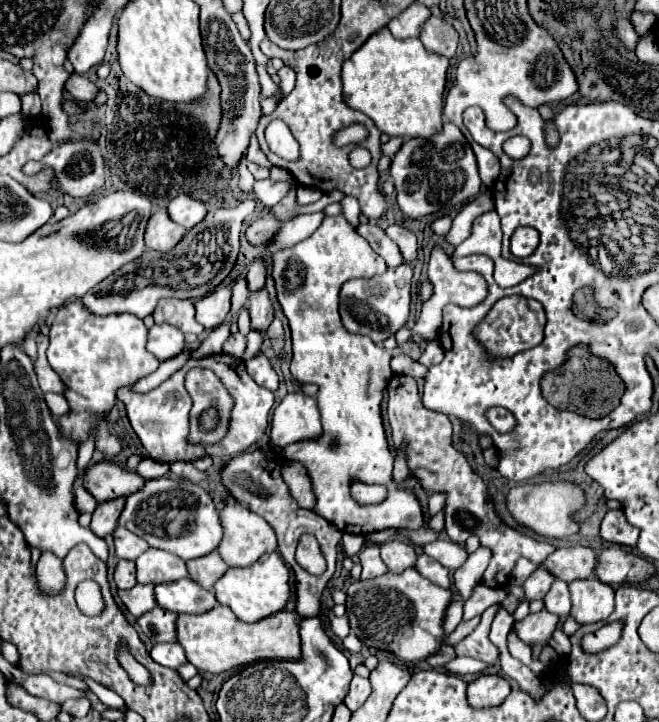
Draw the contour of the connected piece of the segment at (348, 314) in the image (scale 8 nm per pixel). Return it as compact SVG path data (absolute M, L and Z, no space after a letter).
M400 264L398 268L390 268L388 272L368 280L348 280L340 290L340 316L344 328L350 334L364 334L370 336L376 344L382 344L388 336L394 336L408 320L410 284L412 268L408 264Z

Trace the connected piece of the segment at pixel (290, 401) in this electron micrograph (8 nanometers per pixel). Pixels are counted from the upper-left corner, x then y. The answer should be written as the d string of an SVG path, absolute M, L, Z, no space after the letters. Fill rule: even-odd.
M288 394L272 416L272 440L284 448L294 442L318 440L322 434L316 398L304 394Z

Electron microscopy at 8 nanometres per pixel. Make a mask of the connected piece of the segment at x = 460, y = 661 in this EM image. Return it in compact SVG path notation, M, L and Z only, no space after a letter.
M456 656L454 660L450 660L446 664L446 670L458 676L466 676L466 674L486 674L490 666L482 660L474 660L474 658L466 658L466 656Z

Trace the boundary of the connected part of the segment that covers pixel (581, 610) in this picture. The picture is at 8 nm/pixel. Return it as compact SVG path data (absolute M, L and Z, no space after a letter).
M574 580L568 584L572 594L570 616L580 624L606 620L614 610L614 588L594 580Z

